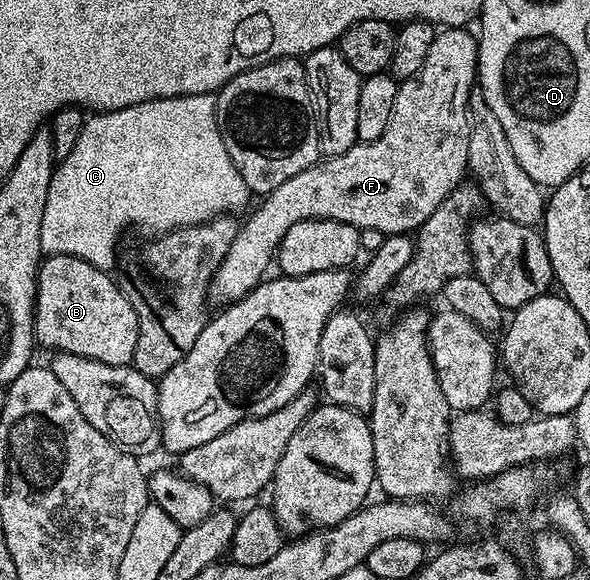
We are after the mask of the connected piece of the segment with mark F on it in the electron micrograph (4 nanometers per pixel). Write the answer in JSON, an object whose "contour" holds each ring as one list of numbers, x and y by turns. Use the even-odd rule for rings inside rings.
{"contour":[[442,27,434,35,431,51,423,66,411,78,400,81,395,94,395,106,391,106,391,118,387,130,378,140,358,142,338,156,322,158,307,170,287,178,283,186,275,186,264,197,265,200,238,227,235,242,215,270,213,281,209,283,209,300,217,306,225,306,234,300,241,300,262,280,265,272,274,263,277,248,283,234,295,226,295,222,304,220,338,220,347,222,352,228,370,227,381,230,390,236,416,233,435,210,466,179,469,163,467,146,469,145,469,93,474,91,477,78,477,36,469,33,468,27]]}

